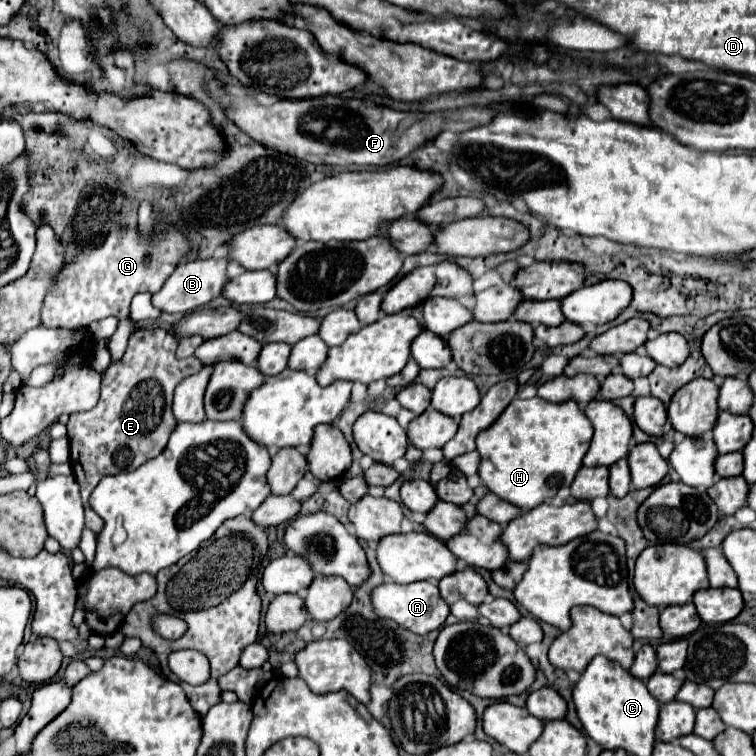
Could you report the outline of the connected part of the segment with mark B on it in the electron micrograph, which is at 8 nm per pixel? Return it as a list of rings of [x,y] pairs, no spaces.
[[[206,258],[206,260],[192,260],[180,264],[172,276],[164,282],[160,294],[160,310],[162,312],[192,312],[198,306],[208,304],[210,300],[218,298],[228,284],[228,260],[226,258]]]

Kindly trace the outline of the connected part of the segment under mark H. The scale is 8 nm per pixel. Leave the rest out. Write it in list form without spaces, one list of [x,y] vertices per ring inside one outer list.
[[[538,396],[530,400],[514,398],[510,406],[504,410],[504,414],[500,414],[500,418],[488,430],[484,430],[476,440],[478,452],[482,456],[480,478],[484,480],[486,488],[496,496],[504,498],[506,502],[522,510],[532,510],[542,502],[546,502],[548,498],[556,496],[556,492],[562,486],[572,484],[578,468],[582,466],[582,458],[588,452],[590,440],[592,440],[592,424],[574,400],[556,404],[542,400]]]

